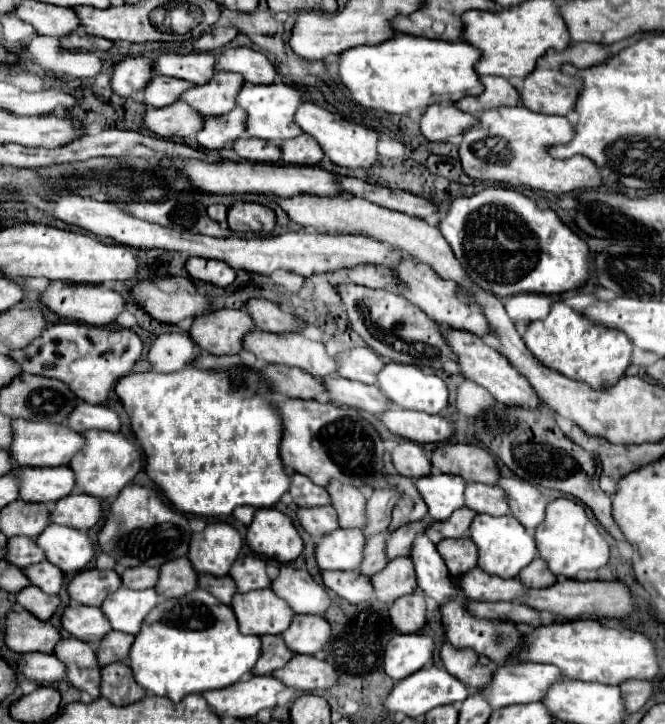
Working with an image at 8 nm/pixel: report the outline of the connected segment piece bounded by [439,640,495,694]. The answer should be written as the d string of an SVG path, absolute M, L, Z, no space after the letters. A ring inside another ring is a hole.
M445 640L441 644L439 654L445 670L455 678L459 678L469 688L471 694L481 690L491 680L491 674L495 670L493 664L489 666L479 664L477 654L473 654L473 650L453 650L453 646L449 646L449 642Z

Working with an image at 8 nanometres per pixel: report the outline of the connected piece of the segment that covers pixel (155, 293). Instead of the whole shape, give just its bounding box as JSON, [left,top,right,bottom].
[131,276,209,324]

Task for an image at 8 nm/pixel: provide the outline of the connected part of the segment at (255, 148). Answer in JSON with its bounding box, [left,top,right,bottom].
[233,138,281,164]

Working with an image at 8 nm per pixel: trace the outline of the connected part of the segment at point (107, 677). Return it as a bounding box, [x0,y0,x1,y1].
[101,662,145,706]

